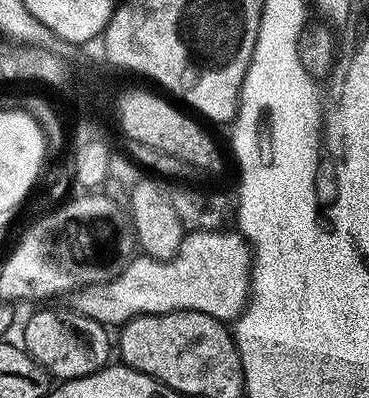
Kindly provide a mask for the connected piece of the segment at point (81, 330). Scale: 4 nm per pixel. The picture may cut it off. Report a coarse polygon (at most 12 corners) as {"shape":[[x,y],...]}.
{"shape":[[41,306],[23,347],[54,381],[110,363],[110,329]]}

